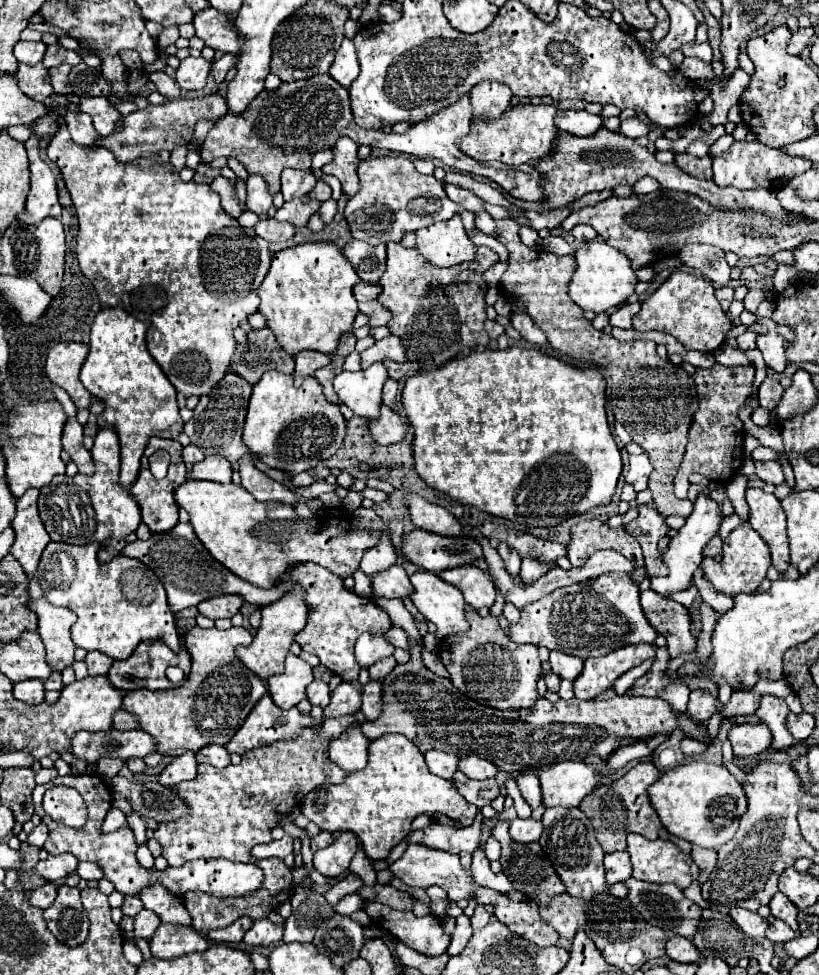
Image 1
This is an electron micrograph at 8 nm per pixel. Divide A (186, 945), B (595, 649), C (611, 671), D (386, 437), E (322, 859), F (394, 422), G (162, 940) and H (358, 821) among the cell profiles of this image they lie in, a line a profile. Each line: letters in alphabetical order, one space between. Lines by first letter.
A G
B
C
D F
E
H

